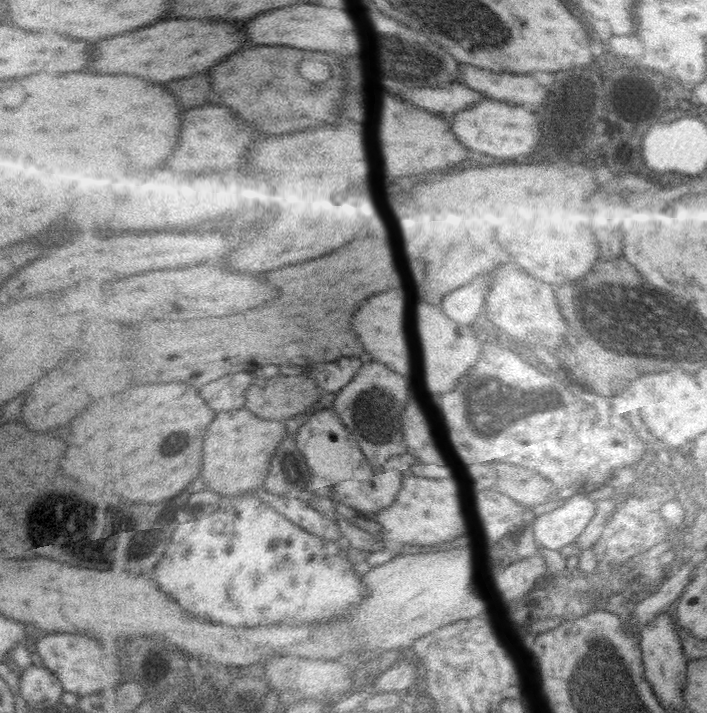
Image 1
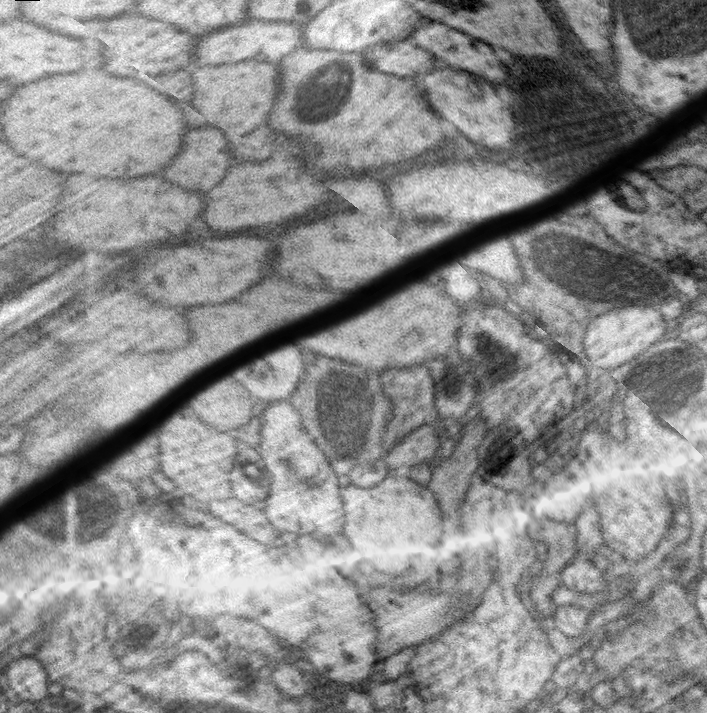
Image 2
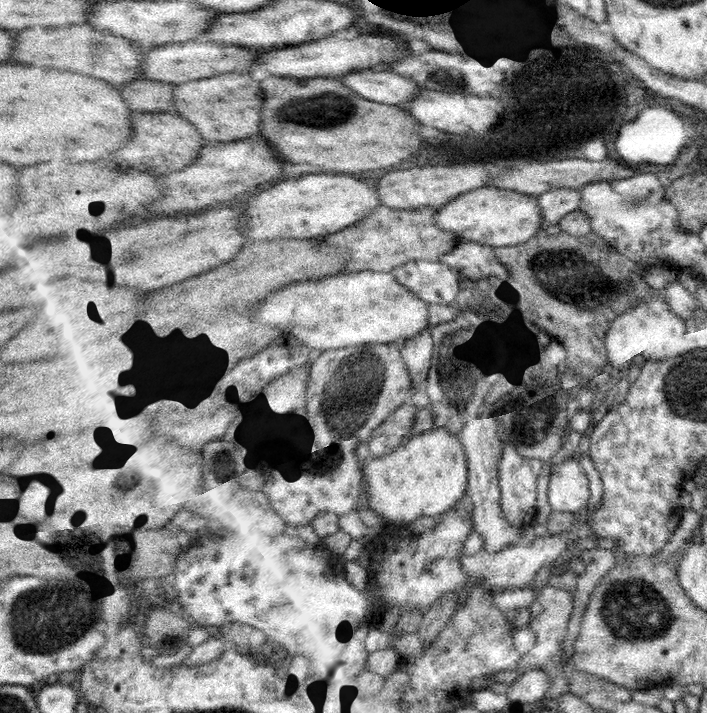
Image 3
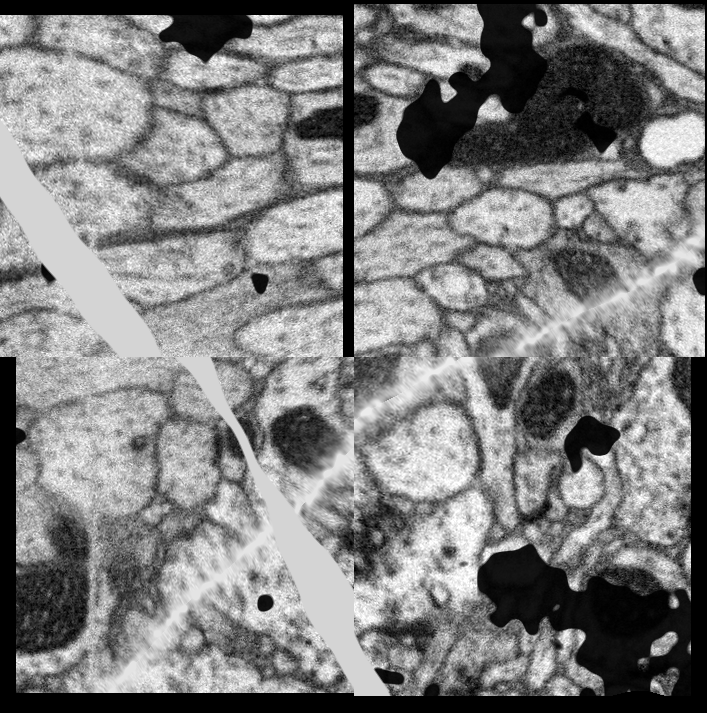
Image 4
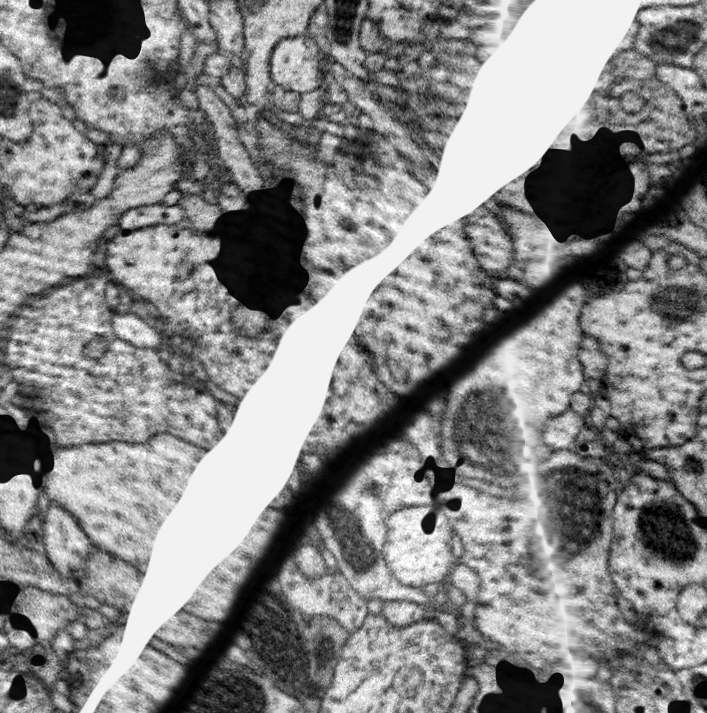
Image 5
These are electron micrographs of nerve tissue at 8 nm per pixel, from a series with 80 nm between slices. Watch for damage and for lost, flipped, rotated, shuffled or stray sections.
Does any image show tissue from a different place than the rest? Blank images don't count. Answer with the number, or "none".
5

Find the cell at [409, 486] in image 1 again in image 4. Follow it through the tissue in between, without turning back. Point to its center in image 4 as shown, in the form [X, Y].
[435, 456]

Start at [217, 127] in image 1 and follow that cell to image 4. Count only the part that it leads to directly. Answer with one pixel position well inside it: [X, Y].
[187, 148]

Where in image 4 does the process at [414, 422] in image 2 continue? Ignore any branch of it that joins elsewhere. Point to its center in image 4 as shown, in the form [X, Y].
[455, 349]

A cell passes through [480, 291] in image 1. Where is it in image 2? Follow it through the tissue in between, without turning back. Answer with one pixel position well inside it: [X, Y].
[459, 278]

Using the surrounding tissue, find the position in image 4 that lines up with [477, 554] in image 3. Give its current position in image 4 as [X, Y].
[489, 547]

